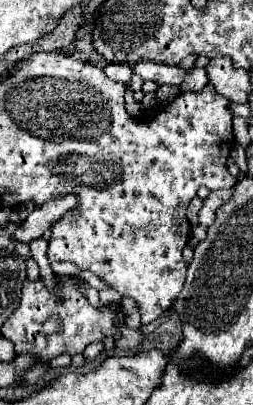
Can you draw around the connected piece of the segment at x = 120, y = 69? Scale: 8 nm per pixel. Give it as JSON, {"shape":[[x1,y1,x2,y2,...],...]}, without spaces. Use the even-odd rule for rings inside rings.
{"shape":[[107,65,107,67,105,67,105,73,107,73,107,77,111,77,111,79,121,81,121,83,127,85,127,83,131,81,133,69,131,69,129,65]]}

